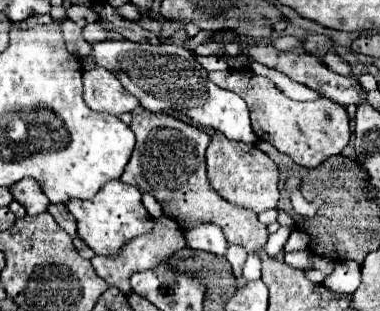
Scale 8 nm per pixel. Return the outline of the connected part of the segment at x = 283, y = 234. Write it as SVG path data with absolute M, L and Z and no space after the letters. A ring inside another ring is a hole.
M279 227L277 233L269 235L269 241L267 241L267 245L265 245L265 251L267 251L269 255L279 255L279 253L283 251L283 245L285 245L287 239L289 239L289 233L291 233L291 227Z

